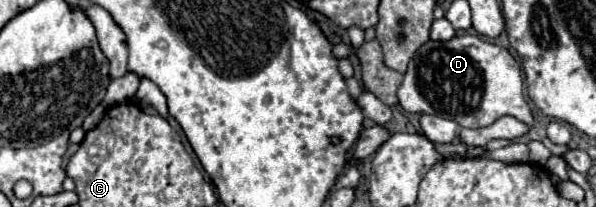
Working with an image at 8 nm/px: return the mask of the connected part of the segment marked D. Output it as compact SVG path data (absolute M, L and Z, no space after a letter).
M457 35L449 41L429 41L411 59L397 91L399 105L409 113L429 113L453 119L461 127L487 127L503 115L533 125L531 109L523 99L523 79L513 55L477 35Z

